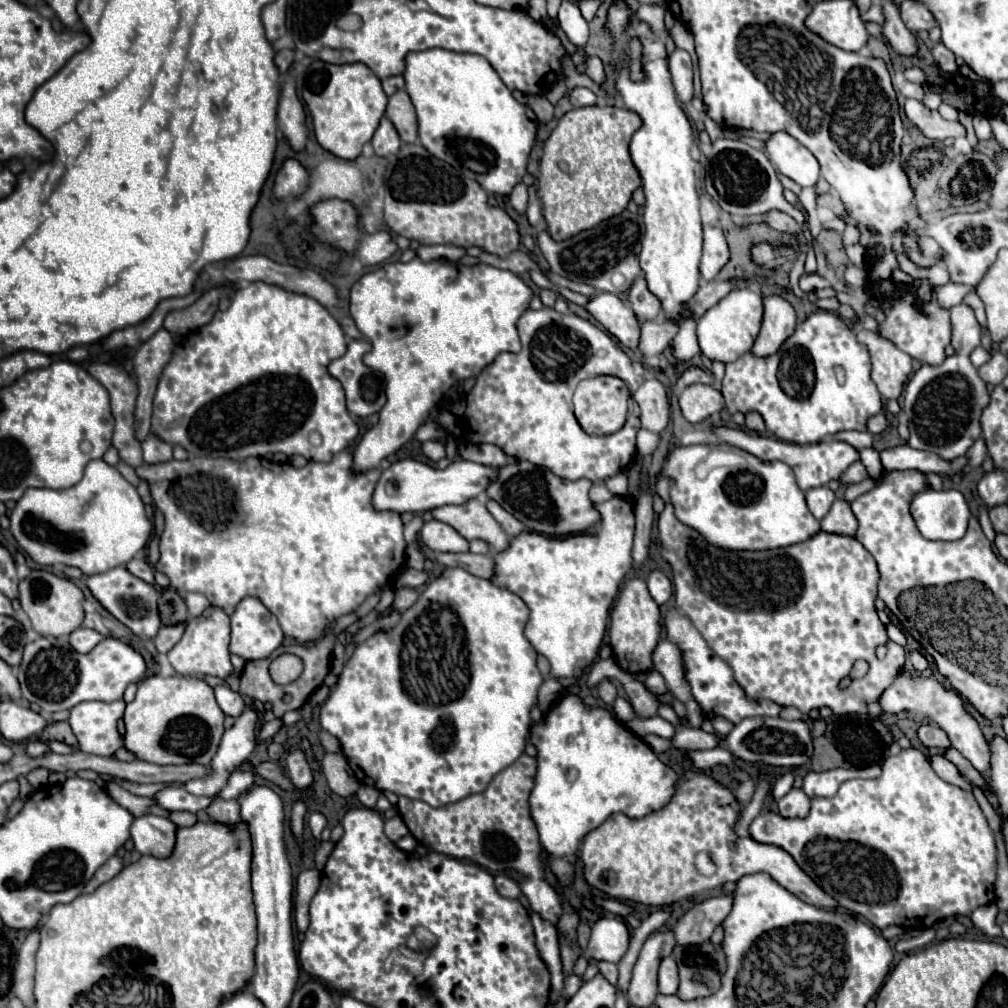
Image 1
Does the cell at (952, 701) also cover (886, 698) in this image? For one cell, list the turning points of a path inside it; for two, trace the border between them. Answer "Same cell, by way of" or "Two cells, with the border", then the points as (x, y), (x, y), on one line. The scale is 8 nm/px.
Same cell, by way of (919, 703)

